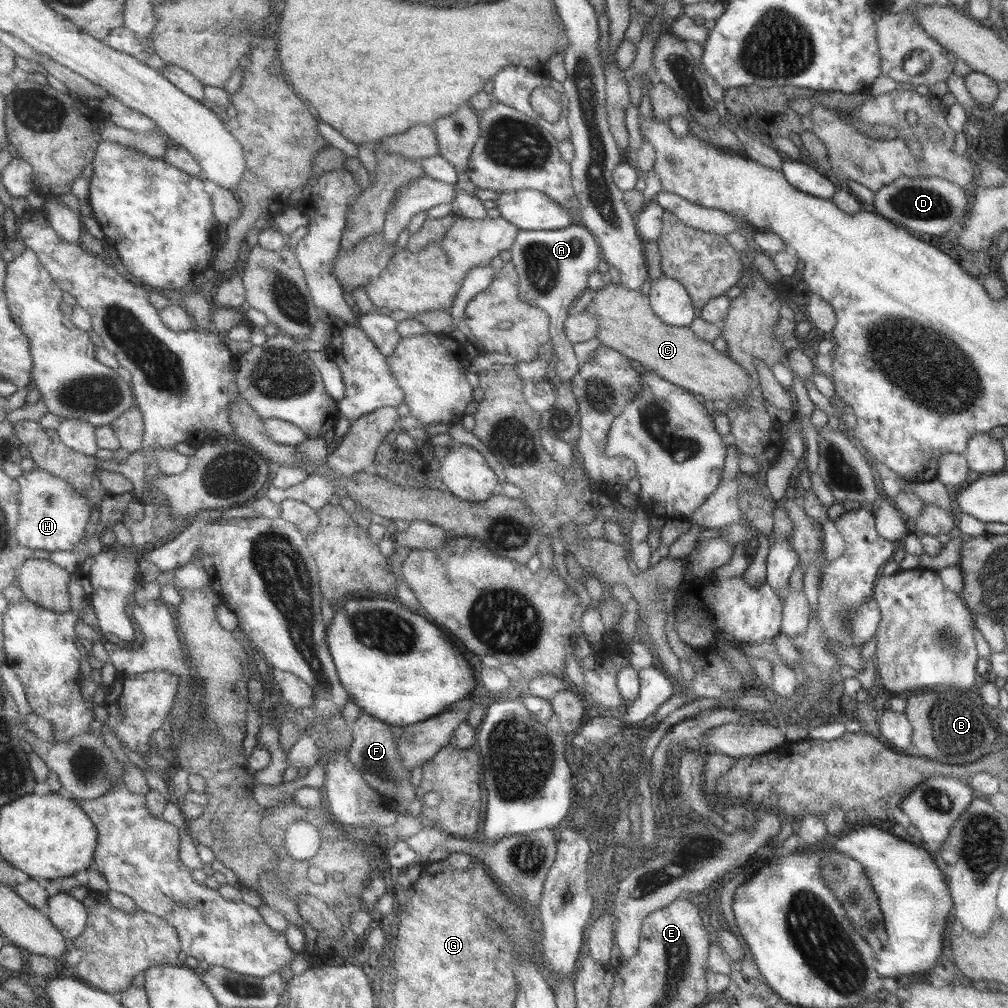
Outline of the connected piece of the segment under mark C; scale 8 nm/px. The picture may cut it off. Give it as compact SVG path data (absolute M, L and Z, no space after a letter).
M609 283L595 291L584 310L596 316L598 332L595 337L601 345L619 351L701 400L740 401L750 391L750 376L734 360L717 351L711 342L697 338L688 326L667 326L661 322L652 311L648 296L641 291Z

